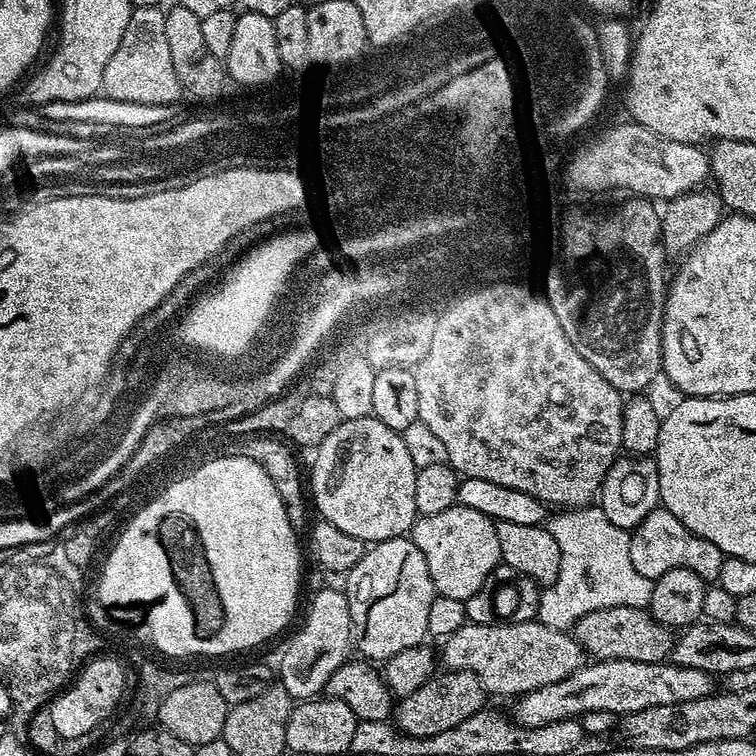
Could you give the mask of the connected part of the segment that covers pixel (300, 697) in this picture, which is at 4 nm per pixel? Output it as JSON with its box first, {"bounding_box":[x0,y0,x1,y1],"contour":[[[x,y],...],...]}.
{"bounding_box":[278,588,352,702],"contour":[[[320,588],[308,604],[308,617],[304,625],[293,634],[280,656],[278,682],[292,696],[293,701],[303,702],[319,697],[330,682],[330,674],[338,666],[348,663],[352,642],[352,623],[347,595],[336,588]]]}

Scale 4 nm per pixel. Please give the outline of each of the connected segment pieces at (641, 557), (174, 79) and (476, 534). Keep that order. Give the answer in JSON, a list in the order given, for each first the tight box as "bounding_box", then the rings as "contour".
[{"bounding_box":[628,506,725,582],"contour":[[[657,506],[653,512],[646,514],[637,528],[631,529],[628,545],[630,546],[630,562],[638,574],[655,581],[666,570],[694,570],[698,578],[705,582],[715,582],[718,578],[718,570],[722,570],[722,562],[725,554],[714,546],[714,542],[706,542],[698,534],[694,534],[674,514],[670,514],[663,508]]]},{"bounding_box":[102,6,182,104],"contour":[[[160,6],[133,7],[130,26],[118,42],[118,50],[102,70],[102,90],[105,97],[126,103],[175,104],[182,96],[178,74],[170,59],[170,45],[166,43],[165,9]]]},{"bounding_box":[410,503,501,601],"contour":[[[457,503],[442,510],[442,514],[417,515],[410,538],[416,543],[418,550],[422,550],[422,558],[426,558],[426,566],[430,570],[437,596],[464,601],[480,589],[491,572],[501,567],[496,526],[497,521],[486,514]]]}]

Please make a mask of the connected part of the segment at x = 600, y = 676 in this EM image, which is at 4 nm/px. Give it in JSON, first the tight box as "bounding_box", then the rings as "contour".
{"bounding_box":[511,660,714,726],"contour":[[[596,660],[585,663],[562,682],[535,688],[524,696],[515,697],[511,715],[522,726],[546,726],[546,722],[574,720],[585,712],[627,714],[641,712],[646,706],[670,706],[678,702],[694,702],[694,698],[710,696],[714,691],[713,673],[678,666],[671,662],[626,662],[625,660]]]}

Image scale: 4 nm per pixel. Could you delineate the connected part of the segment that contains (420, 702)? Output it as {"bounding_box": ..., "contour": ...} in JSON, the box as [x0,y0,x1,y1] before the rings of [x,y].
{"bounding_box":[394,670,485,738],"contour":[[[440,670],[414,694],[399,697],[394,708],[394,724],[407,736],[426,738],[430,734],[442,734],[442,730],[451,730],[473,714],[485,711],[484,699],[482,682],[473,672]]]}

